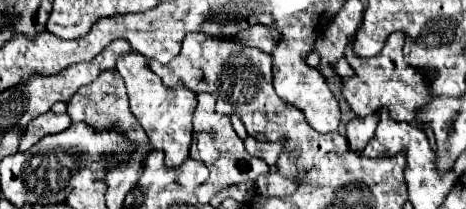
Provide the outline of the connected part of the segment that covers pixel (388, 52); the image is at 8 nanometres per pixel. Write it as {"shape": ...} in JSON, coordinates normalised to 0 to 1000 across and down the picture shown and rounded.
{"shape":[[[839,158],[822,244],[796,282],[766,273],[749,225],[740,234],[740,273],[749,311],[762,330],[762,368],[736,378],[736,455],[749,512],[762,531],[762,550],[788,560],[813,531],[813,512],[830,512],[839,569],[886,589],[886,541],[925,474],[912,359],[865,292],[861,234],[865,234],[865,167],[856,158]]]}

